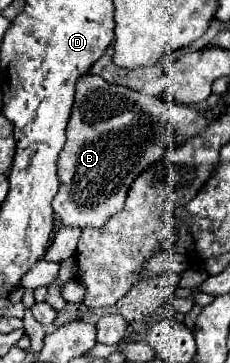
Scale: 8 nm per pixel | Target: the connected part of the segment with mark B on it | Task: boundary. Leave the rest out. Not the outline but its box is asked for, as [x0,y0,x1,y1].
[53,75,211,227]

